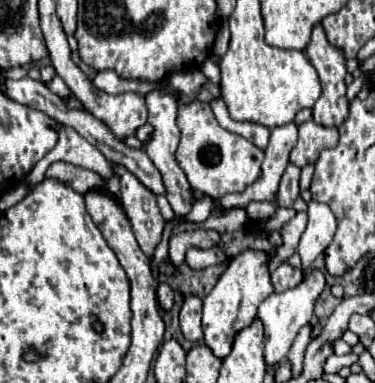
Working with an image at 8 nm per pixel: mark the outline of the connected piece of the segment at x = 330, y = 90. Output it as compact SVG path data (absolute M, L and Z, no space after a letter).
M320 23L314 25L314 29L312 29L312 41L306 47L306 55L308 55L310 63L314 65L314 69L318 71L320 81L322 81L322 97L314 105L314 121L324 127L340 127L344 123L344 119L348 117L348 99L346 99L346 83L344 83L346 57L344 57L342 49L332 47L328 43L326 31Z

